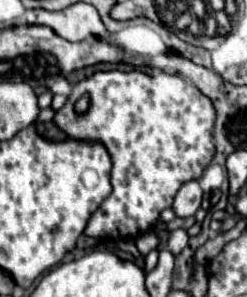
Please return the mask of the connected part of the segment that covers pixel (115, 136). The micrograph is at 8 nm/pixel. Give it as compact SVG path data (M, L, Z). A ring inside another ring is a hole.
M97 71L95 75L73 85L65 105L55 113L53 123L67 133L69 139L83 139L101 143L111 157L111 195L93 211L87 221L85 235L107 241L135 239L139 233L151 231L159 221L159 213L173 205L173 197L179 191L181 183L191 179L199 179L205 167L211 163L215 155L213 147L213 123L215 109L211 99L207 99L195 85L185 81L179 75L147 75L141 71ZM83 91L91 93L91 109L85 117L79 117L73 109L73 103L83 95Z

